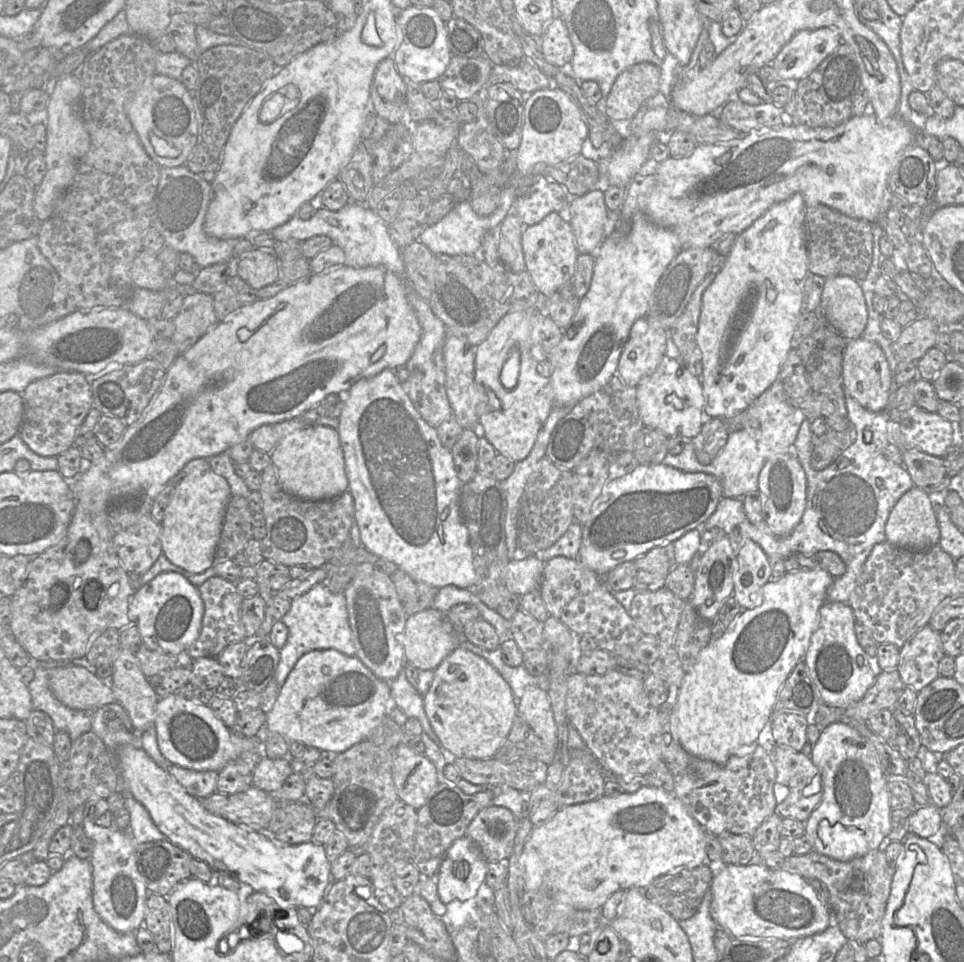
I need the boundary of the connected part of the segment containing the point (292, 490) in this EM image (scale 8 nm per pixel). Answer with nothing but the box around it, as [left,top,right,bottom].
[270,424,348,501]

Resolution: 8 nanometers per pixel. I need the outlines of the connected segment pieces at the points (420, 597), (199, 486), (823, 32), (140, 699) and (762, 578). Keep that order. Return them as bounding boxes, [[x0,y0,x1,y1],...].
[[373,559,439,616],[162,469,232,574],[771,28,841,81],[111,648,158,732],[734,540,772,609]]

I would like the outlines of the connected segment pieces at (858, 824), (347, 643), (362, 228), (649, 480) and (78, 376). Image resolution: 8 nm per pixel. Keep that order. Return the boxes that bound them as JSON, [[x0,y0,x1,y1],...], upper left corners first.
[[805,722,892,862],[275,583,356,688],[271,200,405,277],[579,464,723,576],[19,370,93,456]]

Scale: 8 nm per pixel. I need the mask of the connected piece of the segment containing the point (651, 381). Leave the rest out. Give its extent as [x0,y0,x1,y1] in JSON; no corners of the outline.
[636,355,706,445]

